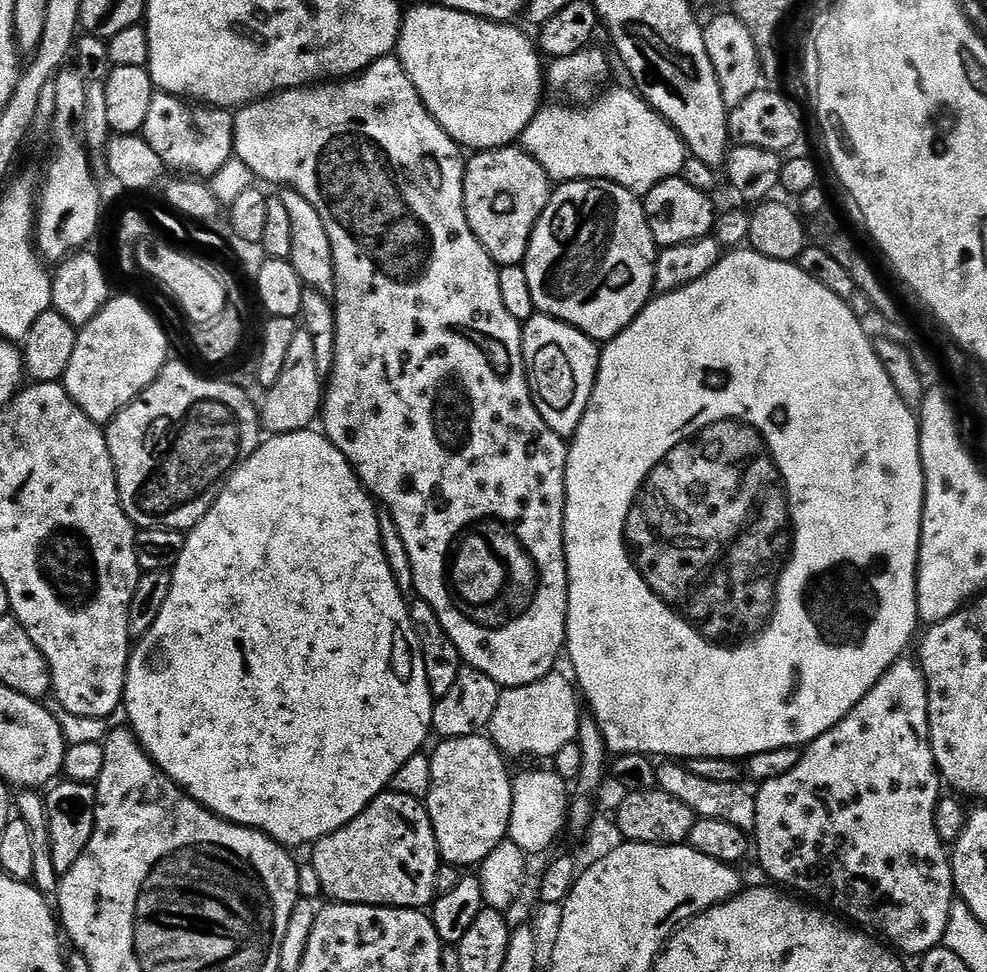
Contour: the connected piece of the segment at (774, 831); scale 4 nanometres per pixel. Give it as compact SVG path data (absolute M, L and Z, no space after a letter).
M908 659L897 660L885 672L884 677L853 706L851 712L843 720L839 720L832 729L824 732L819 738L807 745L803 749L798 766L794 766L794 770L790 770L790 774L782 774L782 778L777 780L765 780L759 785L760 792L755 793L754 848L755 851L756 848L760 851L760 864L764 867L765 874L770 879L777 880L777 882L772 882L777 885L785 884L785 886L780 886L788 890L795 890L797 893L805 892L805 894L800 893L805 897L813 896L813 898L808 898L835 910L841 917L879 934L889 945L895 946L901 953L917 952L917 954L923 954L929 952L931 948L937 947L943 941L950 918L950 910L954 903L954 885L950 852L936 829L936 803L942 799L942 791L940 792L942 777L932 753L932 739L928 736L928 683L924 680L919 663L915 659Z

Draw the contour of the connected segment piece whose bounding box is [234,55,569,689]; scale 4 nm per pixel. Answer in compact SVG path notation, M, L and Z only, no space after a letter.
M395 55L383 56L378 62L374 62L364 69L362 74L355 78L345 79L343 82L324 82L319 86L289 88L286 92L277 92L265 99L257 100L255 104L241 107L235 113L234 123L236 125L234 152L239 160L244 162L254 176L261 181L264 179L269 180L272 184L284 184L280 186L287 186L298 194L302 194L302 198L306 198L306 202L310 202L310 206L314 206L314 210L318 210L318 218L322 218L322 226L326 226L326 234L330 234L330 246L333 247L333 262L336 271L336 293L334 295L336 354L334 369L330 376L332 377L332 388L330 384L326 392L326 399L322 404L322 424L324 420L325 428L323 431L334 447L348 459L349 466L356 471L356 477L359 478L361 484L383 507L390 510L390 514L394 514L394 522L398 522L398 530L402 533L402 542L406 542L406 554L410 554L412 587L415 595L426 601L434 610L434 614L438 614L438 622L460 652L461 661L467 667L476 668L482 674L494 678L494 682L499 684L501 689L526 686L538 682L544 676L553 675L554 669L561 663L562 653L565 651L568 639L568 563L564 557L564 479L568 465L569 445L566 443L565 437L550 430L550 426L546 426L542 414L538 414L536 403L532 400L532 391L528 385L528 371L524 368L524 334L521 321L513 318L510 310L506 310L506 306L502 302L502 293L498 291L500 268L470 230L470 222L466 218L466 210L464 209L466 160L465 157L460 157L461 145L450 139L446 130L428 113L428 107L422 102L414 82L410 82L406 70L400 65L400 61Z

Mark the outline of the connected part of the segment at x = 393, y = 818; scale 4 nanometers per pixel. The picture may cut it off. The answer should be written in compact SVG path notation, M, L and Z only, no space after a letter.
M381 792L358 818L317 840L311 852L310 862L318 870L320 891L329 901L424 910L438 895L436 875L442 861L434 826L427 807L406 794Z

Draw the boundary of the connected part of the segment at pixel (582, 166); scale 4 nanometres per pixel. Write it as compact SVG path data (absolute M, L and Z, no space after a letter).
M618 88L608 94L606 92L596 102L598 104L591 105L593 108L588 118L576 118L574 111L564 108L551 112L548 106L541 107L522 134L521 147L539 162L549 181L608 180L628 188L636 195L647 195L654 186L683 171L688 151L679 132L637 91L630 90Z

